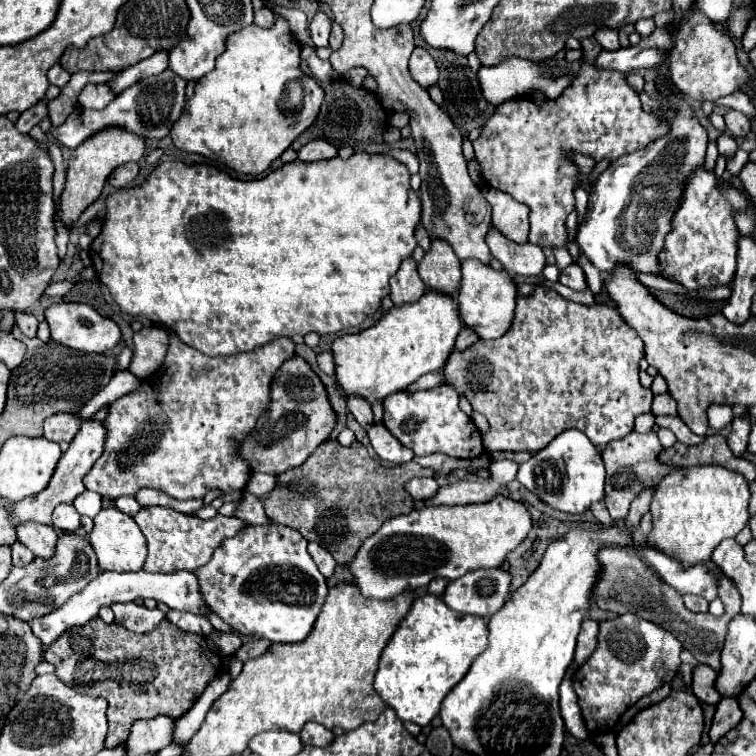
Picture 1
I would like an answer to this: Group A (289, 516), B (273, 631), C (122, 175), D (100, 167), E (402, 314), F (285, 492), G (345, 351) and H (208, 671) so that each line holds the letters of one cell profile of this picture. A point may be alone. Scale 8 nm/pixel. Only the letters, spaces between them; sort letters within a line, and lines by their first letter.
A F
B
C
D
E G
H

